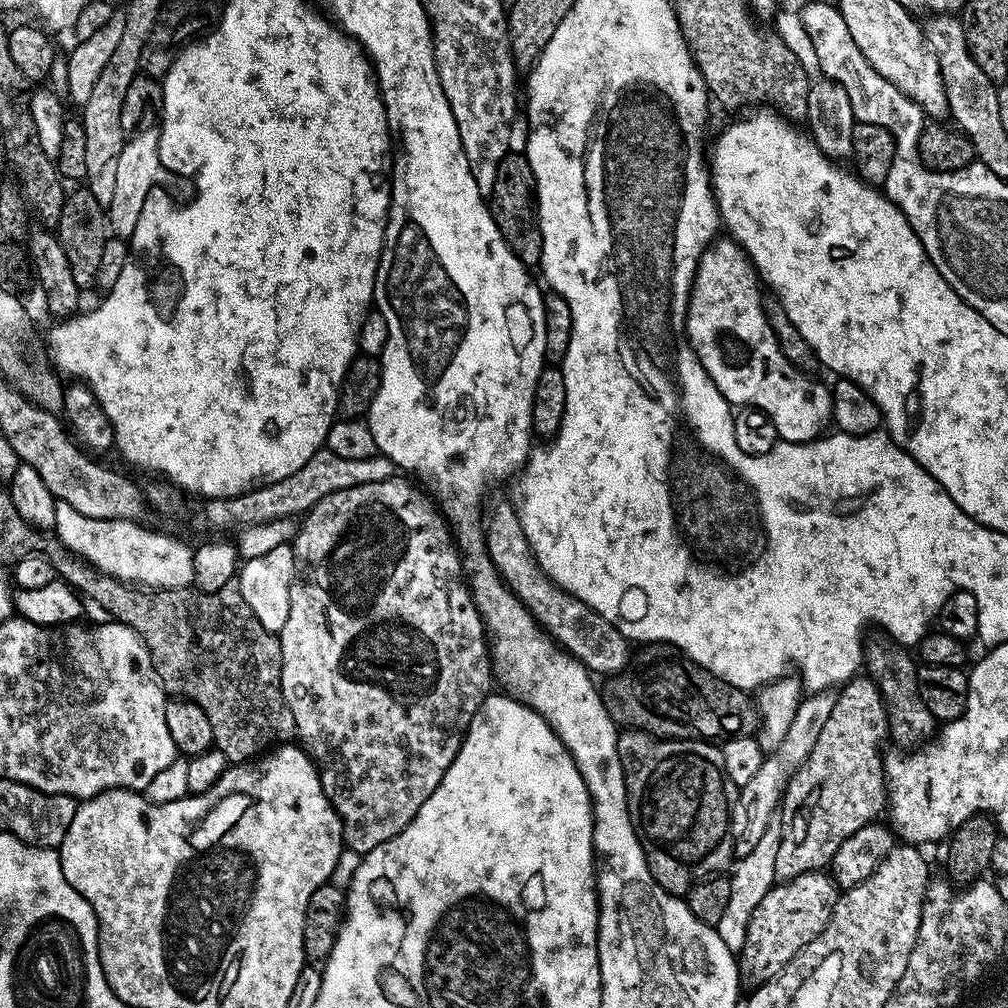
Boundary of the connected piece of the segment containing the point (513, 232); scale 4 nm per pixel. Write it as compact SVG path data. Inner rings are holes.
M509 151L507 156L498 162L498 178L494 178L494 190L490 197L492 217L510 250L526 266L539 265L542 254L542 230L540 229L540 212L536 209L536 179L534 170L530 170L530 162L523 151Z

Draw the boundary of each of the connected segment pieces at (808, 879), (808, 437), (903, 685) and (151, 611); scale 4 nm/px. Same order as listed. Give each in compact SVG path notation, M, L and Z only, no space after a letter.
M823 871L807 872L772 887L766 898L758 902L758 910L754 910L754 918L750 918L750 930L746 932L746 946L738 953L741 985L745 989L755 990L761 988L767 980L774 979L807 944L814 942L814 938L818 938L818 934L826 930L841 895L841 889L837 887L835 880Z
M731 238L717 239L702 254L696 267L696 277L692 280L692 296L688 300L688 317L684 327L688 341L696 351L698 362L702 362L706 374L710 374L714 386L718 386L729 404L761 408L774 422L780 440L789 440L791 444L819 440L825 435L827 428L824 427L833 423L829 385L811 380L807 371L795 368L786 354L782 354L774 330L764 313L764 296L760 288L762 281L756 274L752 259L744 253L743 246Z
M891 639L876 640L864 649L866 659L866 672L875 680L878 690L884 698L884 704L888 707L888 725L890 736L896 739L897 747L904 750L914 750L923 747L937 735L938 722L934 714L922 702L922 690L918 690L918 660L912 656L907 647L901 646Z
M52 534L49 540L40 544L39 555L46 557L52 563L57 577L63 580L65 584L69 584L71 588L76 589L77 593L83 594L89 601L92 599L94 603L101 604L112 615L109 617L115 623L130 626L140 635L142 642L150 650L150 658L156 671L156 677L159 678L160 685L164 687L165 693L169 697L184 697L187 700L192 700L206 712L206 716L210 720L210 725L213 727L214 747L222 754L226 754L226 758L230 762L251 761L253 758L259 757L269 746L279 746L291 741L296 736L294 714L290 714L290 706L284 701L282 686L280 685L280 679L282 678L280 637L277 633L266 630L266 626L262 626L262 622L258 622L258 618L254 618L254 610L250 610L250 606L246 606L246 598L242 598L240 589L235 583L222 586L222 590L214 590L213 592L202 592L195 586L189 586L187 588L145 588L143 586L137 586L114 578L105 572L100 572L95 566L89 564L87 560L83 560L81 556L76 555L69 548L65 548L60 537L55 534Z

